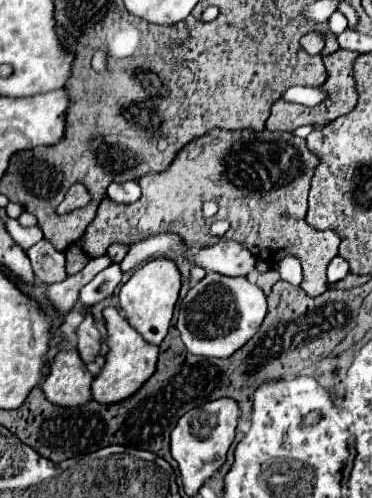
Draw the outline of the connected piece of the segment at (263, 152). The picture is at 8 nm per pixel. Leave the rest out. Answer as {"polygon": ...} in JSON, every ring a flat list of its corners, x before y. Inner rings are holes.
{"polygon":[[212,129,204,137,198,137,184,145,172,163,160,171,160,173,150,173,138,179,138,185,142,189,142,197,136,203,116,203,110,197,104,197,98,205,94,221,88,225,84,235,74,243,80,247,90,259,106,255,106,249,114,243,130,245,138,239,152,237,158,233,178,233,186,243,190,245,214,245,218,237,210,235,210,225,220,219,230,221,230,229,226,231,224,237,230,237,238,243,242,243,254,257,260,261,266,261,270,265,278,263,288,251,300,257,302,263,303,280,300,287,316,297,318,293,326,291,326,267,330,259,338,253,340,237,334,231,318,231,312,225,308,225,304,220,306,213,306,199,308,199,308,189,310,189,310,179,314,175,314,167,318,165,318,159,308,151,306,141,300,137,294,137,292,133,278,133,278,131,226,131,226,129],[206,201,216,201,218,203,218,213,212,219,202,219,202,205]]}

